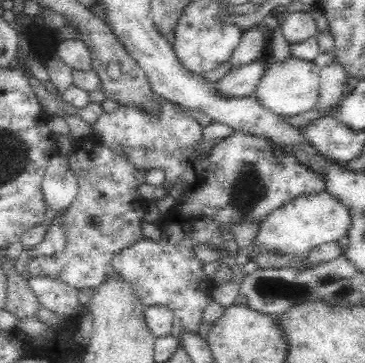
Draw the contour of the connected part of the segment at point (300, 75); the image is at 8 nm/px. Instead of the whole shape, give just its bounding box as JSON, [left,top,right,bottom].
[253,57,320,116]

